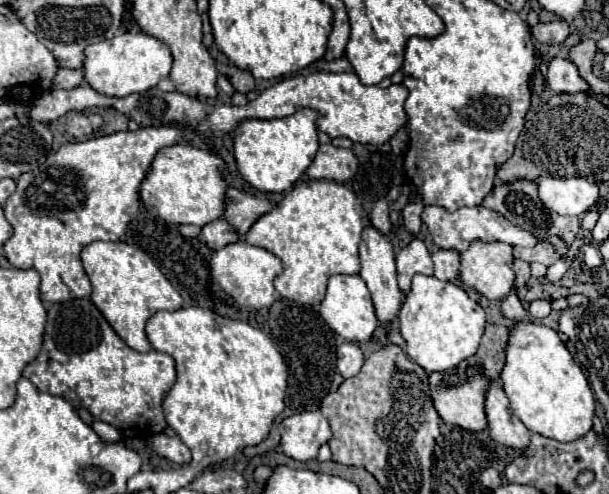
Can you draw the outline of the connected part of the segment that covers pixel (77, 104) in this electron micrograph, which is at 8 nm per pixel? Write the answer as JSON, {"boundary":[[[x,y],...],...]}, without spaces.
{"boundary":[[[78,87],[78,89],[70,89],[70,91],[48,91],[44,93],[44,97],[40,97],[40,101],[34,101],[30,105],[30,117],[42,123],[52,123],[58,117],[66,115],[68,111],[82,111],[86,107],[106,107],[106,99],[98,97],[98,93],[90,87]]]}

